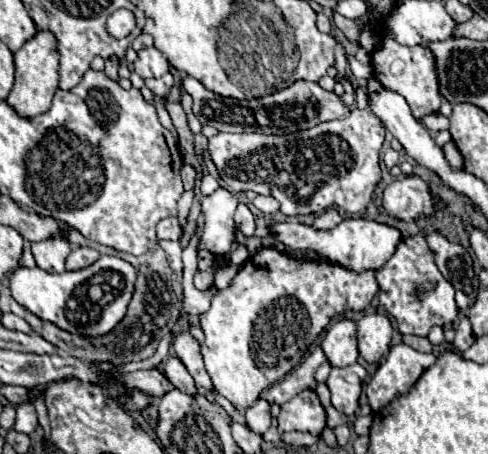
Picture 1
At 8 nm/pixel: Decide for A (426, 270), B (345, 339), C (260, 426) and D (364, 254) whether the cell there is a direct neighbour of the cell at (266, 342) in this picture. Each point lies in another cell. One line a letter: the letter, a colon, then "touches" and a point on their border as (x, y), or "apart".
A: touches (377, 283)
B: touches (330, 323)
C: touches (250, 405)
D: touches (346, 267)

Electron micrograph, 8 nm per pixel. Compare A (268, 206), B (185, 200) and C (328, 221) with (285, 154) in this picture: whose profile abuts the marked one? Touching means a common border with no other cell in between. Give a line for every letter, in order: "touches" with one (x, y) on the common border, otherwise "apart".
A: touches (277, 201)
B: apart
C: touches (330, 207)

